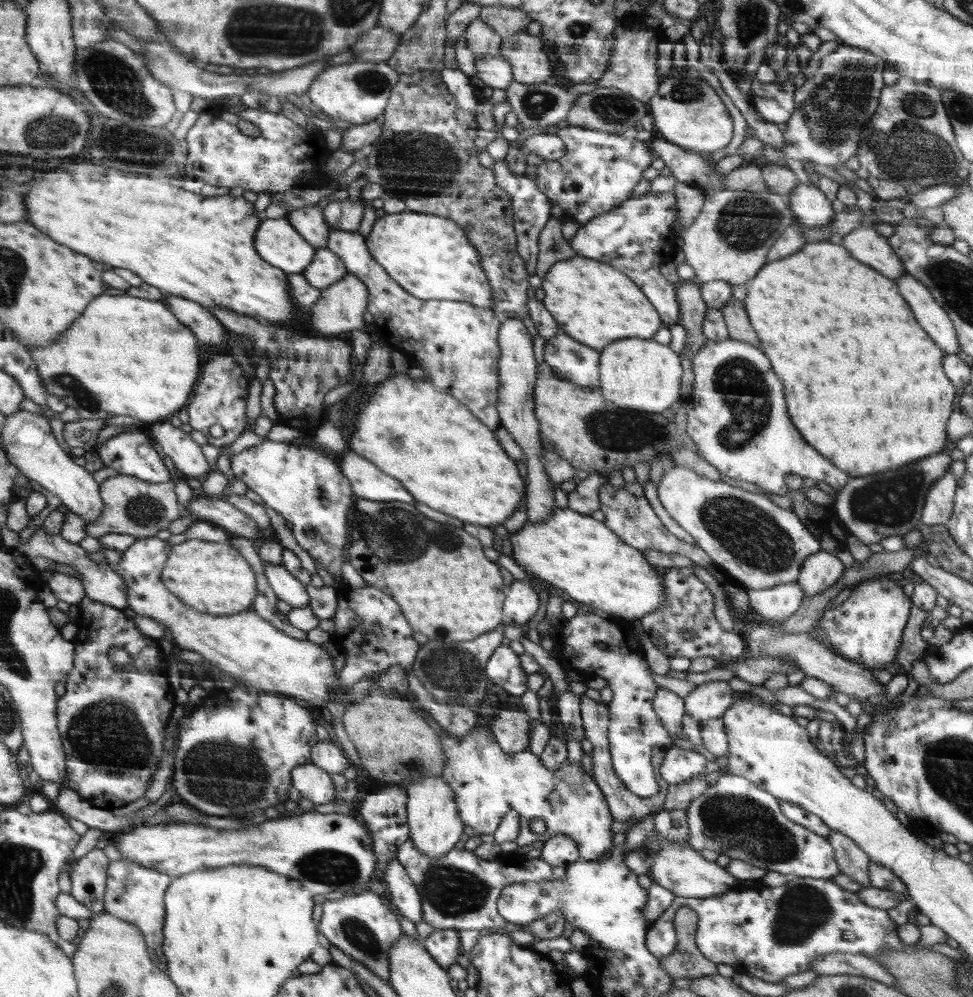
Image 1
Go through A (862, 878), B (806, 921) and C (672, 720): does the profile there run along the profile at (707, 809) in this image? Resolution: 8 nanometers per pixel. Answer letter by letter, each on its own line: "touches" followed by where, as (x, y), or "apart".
A: touches (834, 854)
B: touches (809, 877)
C: apart

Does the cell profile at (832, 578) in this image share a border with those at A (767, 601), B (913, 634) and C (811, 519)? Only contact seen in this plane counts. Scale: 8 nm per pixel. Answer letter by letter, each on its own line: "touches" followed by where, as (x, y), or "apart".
A: touches (801, 588)
B: apart
C: touches (828, 552)

